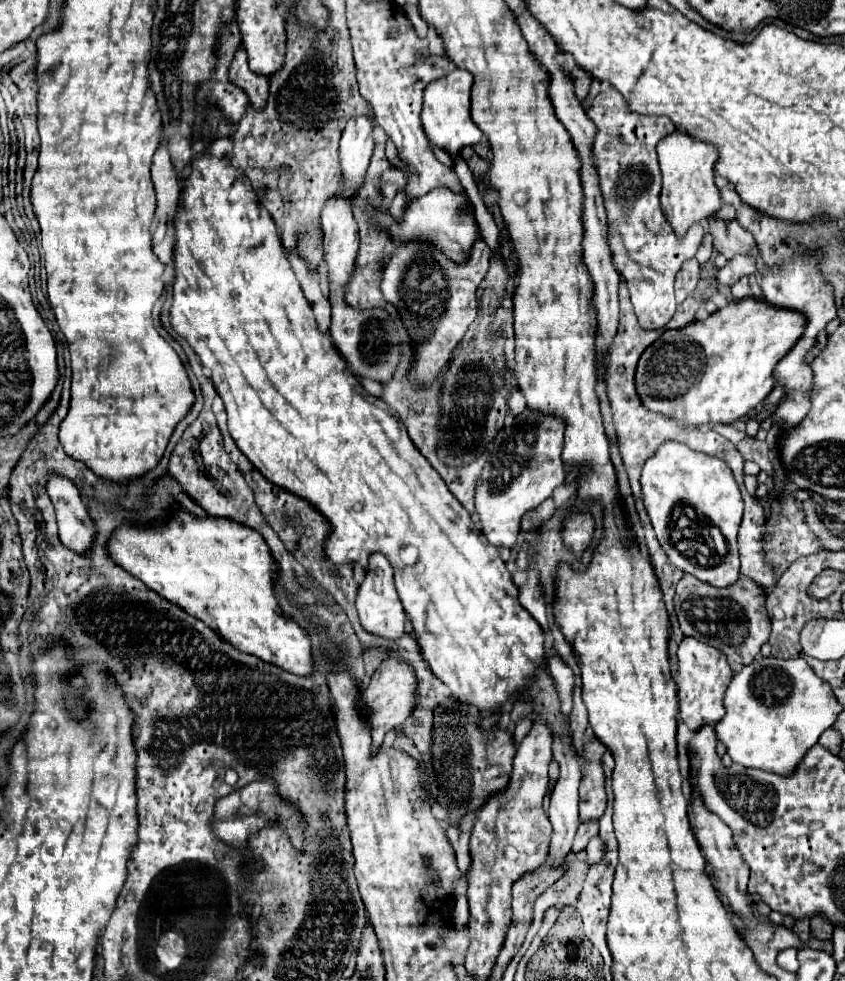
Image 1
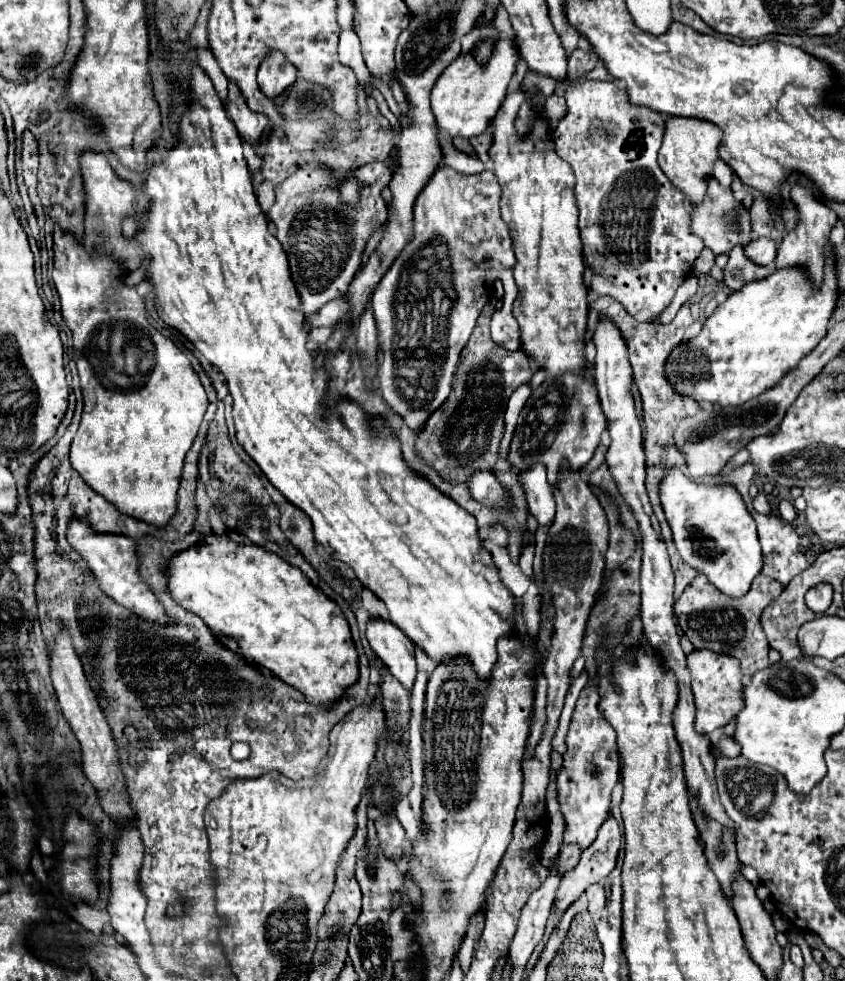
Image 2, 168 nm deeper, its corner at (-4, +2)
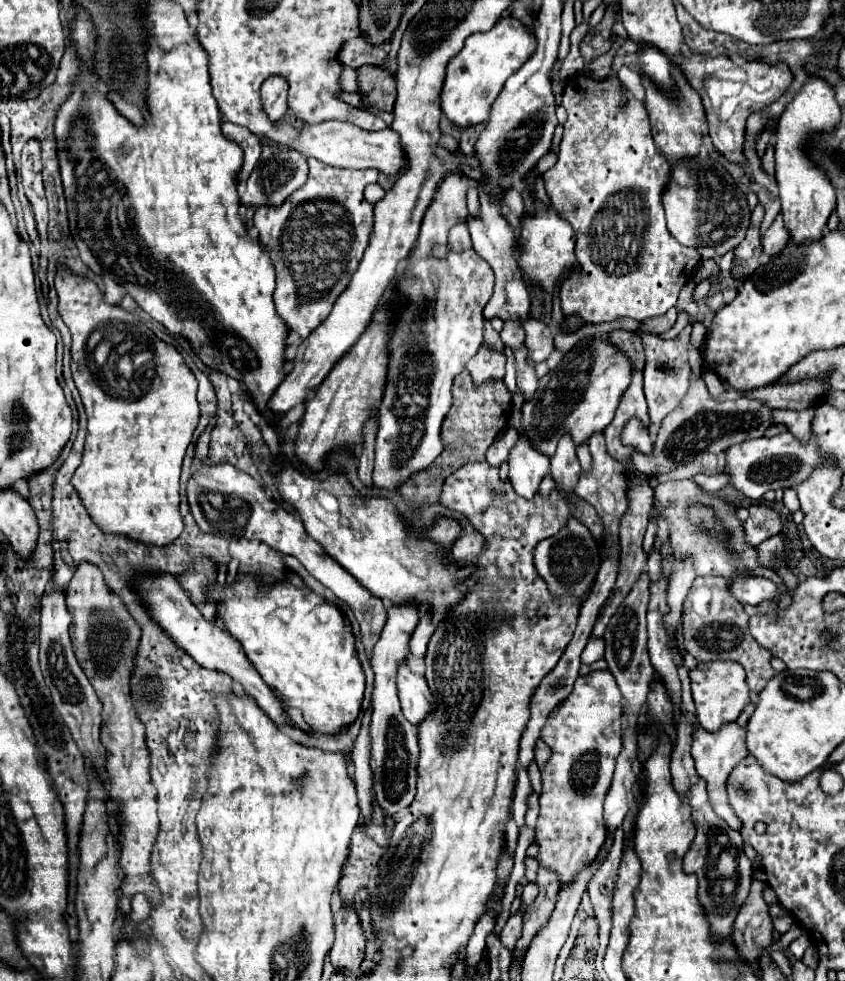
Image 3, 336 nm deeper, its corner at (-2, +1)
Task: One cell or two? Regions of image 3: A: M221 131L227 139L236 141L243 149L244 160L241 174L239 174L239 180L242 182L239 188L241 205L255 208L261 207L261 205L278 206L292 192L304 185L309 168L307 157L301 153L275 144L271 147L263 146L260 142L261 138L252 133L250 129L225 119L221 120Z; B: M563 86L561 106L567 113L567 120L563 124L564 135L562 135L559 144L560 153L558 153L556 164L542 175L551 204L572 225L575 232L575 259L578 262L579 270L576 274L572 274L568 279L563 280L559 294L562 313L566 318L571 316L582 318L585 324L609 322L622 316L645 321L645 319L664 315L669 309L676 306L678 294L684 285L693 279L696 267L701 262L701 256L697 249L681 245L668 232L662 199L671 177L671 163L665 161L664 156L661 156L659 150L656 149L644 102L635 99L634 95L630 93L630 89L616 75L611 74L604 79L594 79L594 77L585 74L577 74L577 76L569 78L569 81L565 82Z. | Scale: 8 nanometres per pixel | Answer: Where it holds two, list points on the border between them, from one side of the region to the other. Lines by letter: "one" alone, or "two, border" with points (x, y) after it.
A: two, border (263, 146), (247, 178), (241, 181)
B: one

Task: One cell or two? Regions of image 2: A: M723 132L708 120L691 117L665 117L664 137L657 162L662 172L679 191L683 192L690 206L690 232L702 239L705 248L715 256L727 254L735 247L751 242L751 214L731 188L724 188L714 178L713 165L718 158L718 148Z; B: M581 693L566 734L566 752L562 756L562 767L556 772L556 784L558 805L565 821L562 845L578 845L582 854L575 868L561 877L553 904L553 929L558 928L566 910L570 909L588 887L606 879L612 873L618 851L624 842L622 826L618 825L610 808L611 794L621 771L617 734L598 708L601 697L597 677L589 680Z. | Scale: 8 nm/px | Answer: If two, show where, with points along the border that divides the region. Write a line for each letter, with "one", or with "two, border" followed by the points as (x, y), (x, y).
A: two, border (712, 175), (708, 174), (704, 178), (706, 189), (702, 198), (699, 201), (688, 204)
B: two, border (610, 814), (599, 826), (590, 845), (582, 851)

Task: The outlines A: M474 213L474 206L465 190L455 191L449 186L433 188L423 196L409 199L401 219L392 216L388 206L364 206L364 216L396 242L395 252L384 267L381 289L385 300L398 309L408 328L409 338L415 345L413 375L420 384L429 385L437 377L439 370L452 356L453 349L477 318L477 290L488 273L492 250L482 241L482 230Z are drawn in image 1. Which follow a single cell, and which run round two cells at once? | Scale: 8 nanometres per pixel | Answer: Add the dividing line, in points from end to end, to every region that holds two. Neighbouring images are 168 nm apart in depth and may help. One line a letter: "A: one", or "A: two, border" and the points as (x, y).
A: two, border (481, 241), (477, 241), (466, 259), (460, 262), (449, 259), (424, 241), (396, 244)

